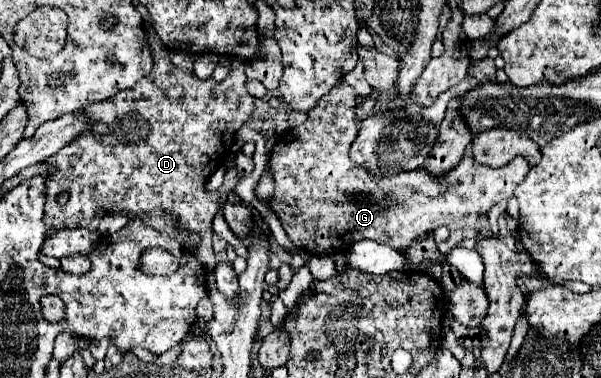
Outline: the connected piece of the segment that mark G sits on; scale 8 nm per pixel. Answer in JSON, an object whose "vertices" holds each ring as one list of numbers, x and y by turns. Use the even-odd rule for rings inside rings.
{"vertices":[[341,80,319,104,307,112,307,120,301,126,295,126,281,142,275,144,271,154,271,170,275,176,275,194,271,208,277,214,277,218,283,224,283,230,287,232,289,240,303,248,305,252,311,252,313,256,325,254,329,248,343,250,351,246,355,240,371,238,379,244,387,244,395,250,405,250,415,236,429,234,439,226,449,226,451,222,459,220,463,214,481,214,489,212,489,208,497,202,509,200,513,196,513,190,525,180,527,172,531,170,531,164,523,160,523,156,513,158,507,166,501,168,487,168,479,164,475,158,463,158,455,170,449,172,449,176,443,178,431,178,427,172,401,172,395,176,383,176,375,178,367,174,361,166,353,164,349,158,349,148,353,140,357,138,357,118,355,118,355,106,357,96,353,88]]}

